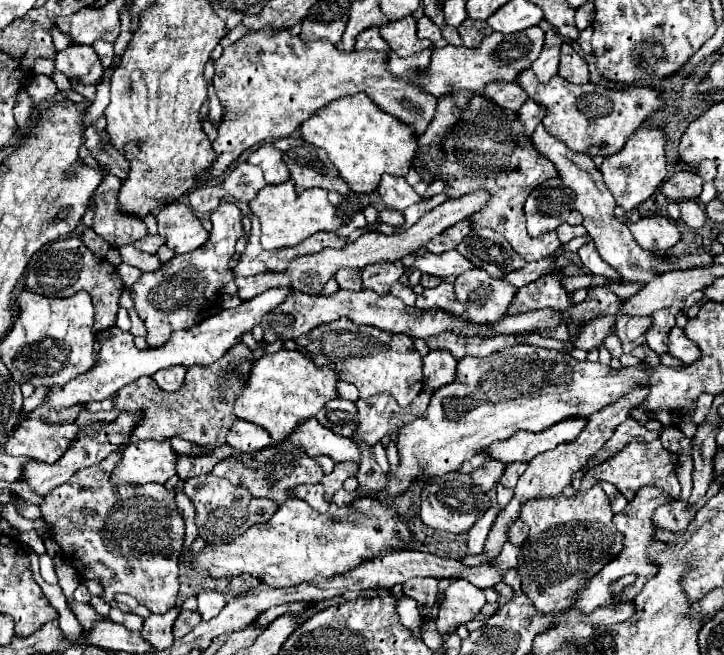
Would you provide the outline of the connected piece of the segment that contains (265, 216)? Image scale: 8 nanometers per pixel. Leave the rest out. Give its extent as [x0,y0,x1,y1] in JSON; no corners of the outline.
[250,181,350,249]

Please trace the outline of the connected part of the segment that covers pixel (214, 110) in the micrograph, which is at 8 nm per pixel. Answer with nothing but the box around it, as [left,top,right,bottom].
[208,85,222,125]

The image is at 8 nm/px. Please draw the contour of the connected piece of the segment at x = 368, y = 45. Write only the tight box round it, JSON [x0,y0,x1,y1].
[356,29,390,51]

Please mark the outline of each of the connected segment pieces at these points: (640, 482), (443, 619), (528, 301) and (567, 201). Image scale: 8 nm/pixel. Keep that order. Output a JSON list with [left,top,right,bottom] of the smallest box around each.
[[580,437,680,501],[436,581,486,633],[508,273,566,315],[524,177,582,237]]

